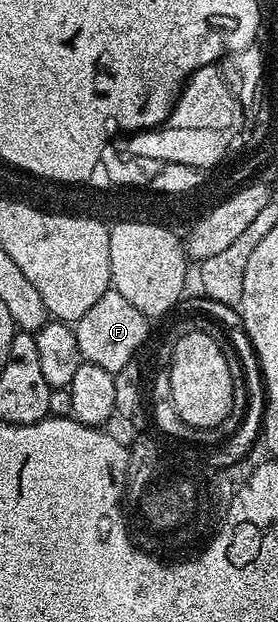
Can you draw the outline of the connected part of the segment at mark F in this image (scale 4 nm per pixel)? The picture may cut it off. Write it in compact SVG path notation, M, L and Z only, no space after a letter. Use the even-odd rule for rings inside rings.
M109 291L82 315L80 320L75 322L74 328L78 339L78 351L81 358L89 365L97 365L105 369L107 373L114 374L121 367L133 364L136 352L144 345L148 337L149 318L134 307L134 303L118 292Z

